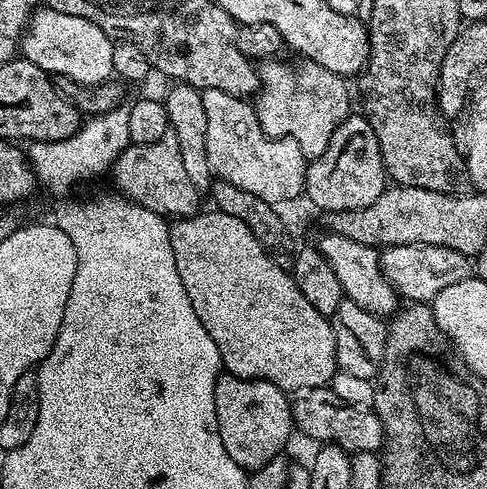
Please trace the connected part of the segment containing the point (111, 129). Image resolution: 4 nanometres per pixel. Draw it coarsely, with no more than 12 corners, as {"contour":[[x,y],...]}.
{"contour":[[129,105],[90,116],[63,141],[34,141],[42,182],[89,177],[131,143]]}

